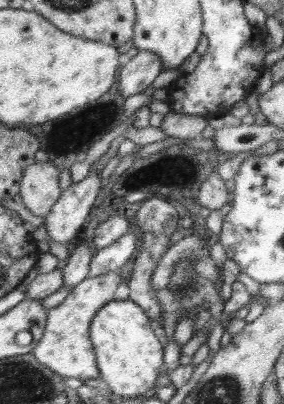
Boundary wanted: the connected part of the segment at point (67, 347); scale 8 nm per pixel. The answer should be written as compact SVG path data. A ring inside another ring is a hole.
M118 271L87 277L73 288L61 304L48 309L45 331L32 351L37 361L64 378L75 377L83 381L99 378L100 371L89 338L89 325L105 303L117 300L116 292L121 283L123 277Z

